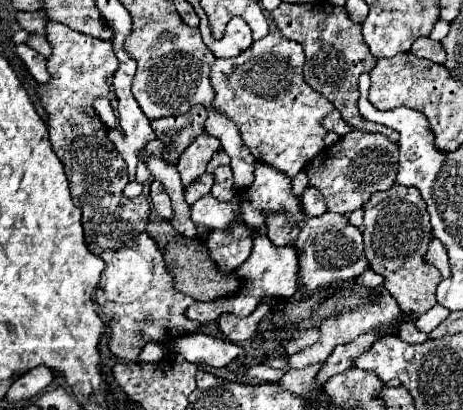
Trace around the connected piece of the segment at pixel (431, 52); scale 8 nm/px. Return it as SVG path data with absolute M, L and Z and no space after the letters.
M429 37L417 39L417 41L413 43L413 47L411 47L411 53L417 55L417 57L423 57L423 59L429 59L429 61L433 61L433 63L439 63L439 65L441 65L443 59L447 57L445 51L443 51L443 47L441 47L441 43L431 41Z

